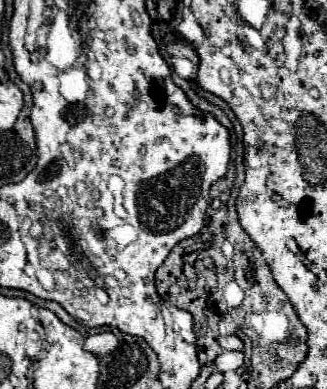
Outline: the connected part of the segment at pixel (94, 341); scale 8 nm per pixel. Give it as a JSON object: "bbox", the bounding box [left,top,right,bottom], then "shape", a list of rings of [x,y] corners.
{"bbox":[84,331,118,355],"shape":[[[106,331],[106,333],[98,333],[98,335],[90,335],[84,343],[84,349],[94,353],[94,355],[106,355],[106,353],[112,353],[118,345],[118,339],[112,331]]]}

